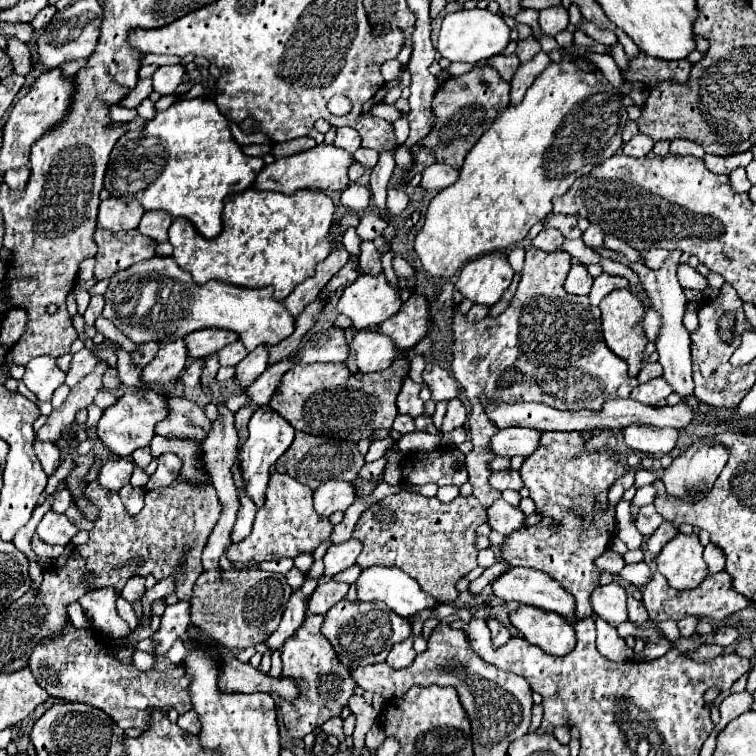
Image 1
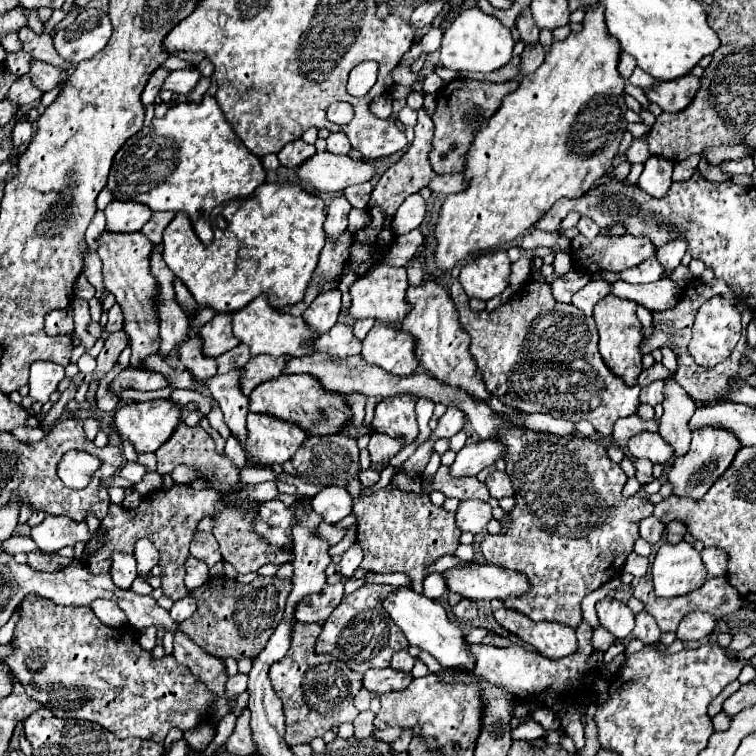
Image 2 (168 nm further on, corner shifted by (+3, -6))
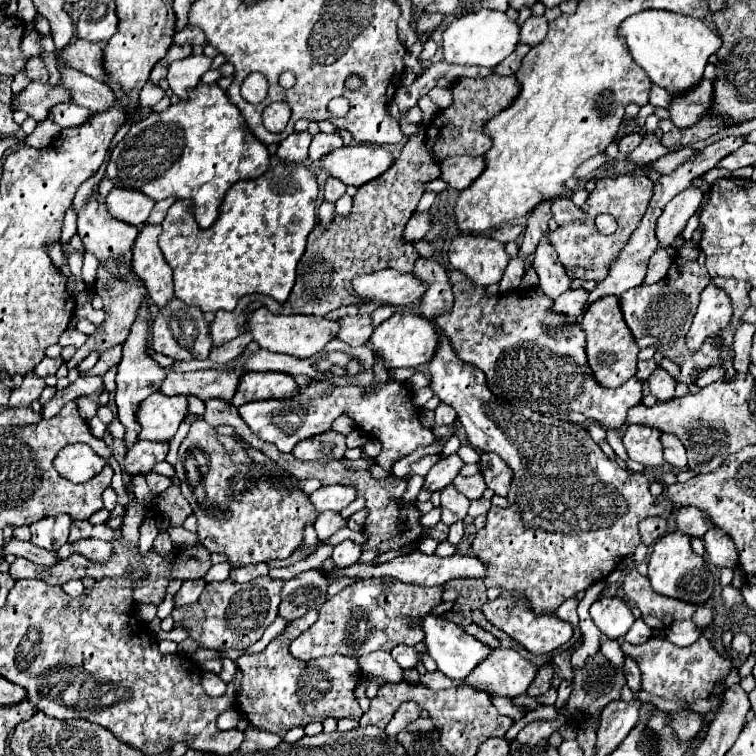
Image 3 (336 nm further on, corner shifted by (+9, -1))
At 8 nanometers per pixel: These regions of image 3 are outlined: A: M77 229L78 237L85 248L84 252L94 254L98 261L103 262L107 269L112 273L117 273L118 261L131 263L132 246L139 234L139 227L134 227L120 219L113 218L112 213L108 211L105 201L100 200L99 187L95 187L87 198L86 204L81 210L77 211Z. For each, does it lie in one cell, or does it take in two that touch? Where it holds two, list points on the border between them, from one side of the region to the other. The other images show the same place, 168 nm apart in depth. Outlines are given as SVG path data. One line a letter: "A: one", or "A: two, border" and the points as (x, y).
A: one

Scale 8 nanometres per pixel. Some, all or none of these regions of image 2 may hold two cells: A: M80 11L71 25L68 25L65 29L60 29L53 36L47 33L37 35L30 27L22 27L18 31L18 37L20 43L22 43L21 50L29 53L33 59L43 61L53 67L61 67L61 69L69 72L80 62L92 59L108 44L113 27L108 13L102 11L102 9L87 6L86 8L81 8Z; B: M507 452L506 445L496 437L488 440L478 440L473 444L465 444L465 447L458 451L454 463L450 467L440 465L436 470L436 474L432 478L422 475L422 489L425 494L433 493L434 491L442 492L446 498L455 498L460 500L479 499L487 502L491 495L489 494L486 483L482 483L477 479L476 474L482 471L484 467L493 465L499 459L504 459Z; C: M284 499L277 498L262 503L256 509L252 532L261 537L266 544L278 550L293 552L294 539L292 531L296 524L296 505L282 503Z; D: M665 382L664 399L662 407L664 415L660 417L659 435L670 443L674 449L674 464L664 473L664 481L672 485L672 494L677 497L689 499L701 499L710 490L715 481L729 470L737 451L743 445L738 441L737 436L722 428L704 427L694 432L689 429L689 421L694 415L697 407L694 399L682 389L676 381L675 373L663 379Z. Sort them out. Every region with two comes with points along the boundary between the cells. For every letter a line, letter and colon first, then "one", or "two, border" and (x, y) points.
A: two, border (52, 36), (53, 48), (74, 66)
B: two, border (450, 467), (449, 472), (454, 477), (474, 476)
C: one
D: two, border (692, 431), (687, 451), (675, 456)

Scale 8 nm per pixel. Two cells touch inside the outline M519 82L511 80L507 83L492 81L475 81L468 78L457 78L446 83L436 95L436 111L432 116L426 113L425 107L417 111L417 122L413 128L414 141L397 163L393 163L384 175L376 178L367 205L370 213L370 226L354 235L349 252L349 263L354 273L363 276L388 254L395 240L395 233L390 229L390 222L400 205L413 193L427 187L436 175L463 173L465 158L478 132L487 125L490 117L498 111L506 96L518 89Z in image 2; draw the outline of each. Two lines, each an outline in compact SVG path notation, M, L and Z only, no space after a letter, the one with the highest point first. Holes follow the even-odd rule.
M457 78L446 83L436 95L436 111L431 116L435 125L432 148L429 153L430 164L437 175L463 173L465 158L478 132L487 125L490 117L498 111L506 96L518 89L519 82L507 83L475 81Z
M420 107L417 111L417 122L413 128L415 132L414 141L408 147L406 153L400 157L397 163L393 163L390 169L387 169L384 175L376 178L376 182L371 192L369 203L367 205L370 213L370 226L354 235L353 244L349 252L349 263L351 263L354 273L357 276L363 276L371 268L379 264L379 261L388 254L390 246L395 240L395 233L390 229L390 222L400 205L405 199L413 193L419 193L420 189L427 187L430 180L436 177L437 173L430 164L429 153L432 148L432 139L435 133L435 125L431 116L426 113L425 107Z

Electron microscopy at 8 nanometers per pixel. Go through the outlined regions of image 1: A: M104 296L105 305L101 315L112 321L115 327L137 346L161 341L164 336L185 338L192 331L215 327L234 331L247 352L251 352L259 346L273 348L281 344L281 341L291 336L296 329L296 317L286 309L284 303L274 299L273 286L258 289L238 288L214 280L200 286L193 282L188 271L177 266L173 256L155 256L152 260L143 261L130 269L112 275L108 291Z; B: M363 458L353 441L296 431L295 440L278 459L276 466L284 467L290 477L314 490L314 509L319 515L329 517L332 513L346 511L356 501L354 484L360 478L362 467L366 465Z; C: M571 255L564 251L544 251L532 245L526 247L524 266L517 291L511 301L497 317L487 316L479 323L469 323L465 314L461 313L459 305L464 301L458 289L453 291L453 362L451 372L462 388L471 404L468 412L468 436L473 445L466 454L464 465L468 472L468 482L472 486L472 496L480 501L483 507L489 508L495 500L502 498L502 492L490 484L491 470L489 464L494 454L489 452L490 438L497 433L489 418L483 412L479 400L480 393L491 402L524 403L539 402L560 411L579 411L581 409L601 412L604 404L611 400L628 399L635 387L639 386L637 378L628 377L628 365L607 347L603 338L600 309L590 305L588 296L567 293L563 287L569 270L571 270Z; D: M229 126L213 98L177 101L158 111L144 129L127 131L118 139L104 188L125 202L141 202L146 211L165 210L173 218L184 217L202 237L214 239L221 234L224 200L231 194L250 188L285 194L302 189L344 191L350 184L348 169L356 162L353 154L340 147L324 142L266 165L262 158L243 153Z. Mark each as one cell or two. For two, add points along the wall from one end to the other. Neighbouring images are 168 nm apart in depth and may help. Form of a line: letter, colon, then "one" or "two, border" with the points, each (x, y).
A: one
B: two, border (353, 484), (342, 479), (332, 478), (325, 480), (313, 489)
C: one
D: two, border (265, 165), (256, 174), (251, 185), (252, 187)

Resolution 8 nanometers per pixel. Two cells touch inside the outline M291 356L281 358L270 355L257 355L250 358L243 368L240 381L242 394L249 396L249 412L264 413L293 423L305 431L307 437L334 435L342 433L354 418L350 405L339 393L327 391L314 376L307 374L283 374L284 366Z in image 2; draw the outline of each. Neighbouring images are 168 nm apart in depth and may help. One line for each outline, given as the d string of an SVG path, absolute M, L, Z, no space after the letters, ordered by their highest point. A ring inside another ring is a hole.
M257 355L250 358L243 368L243 375L240 381L242 394L250 396L255 387L266 381L279 378L284 371L284 366L290 361L291 356L282 355L281 358L270 355Z
M282 374L277 379L261 383L249 396L249 412L264 413L293 423L305 431L307 437L342 433L354 418L350 405L339 393L327 391L314 376L307 374Z

